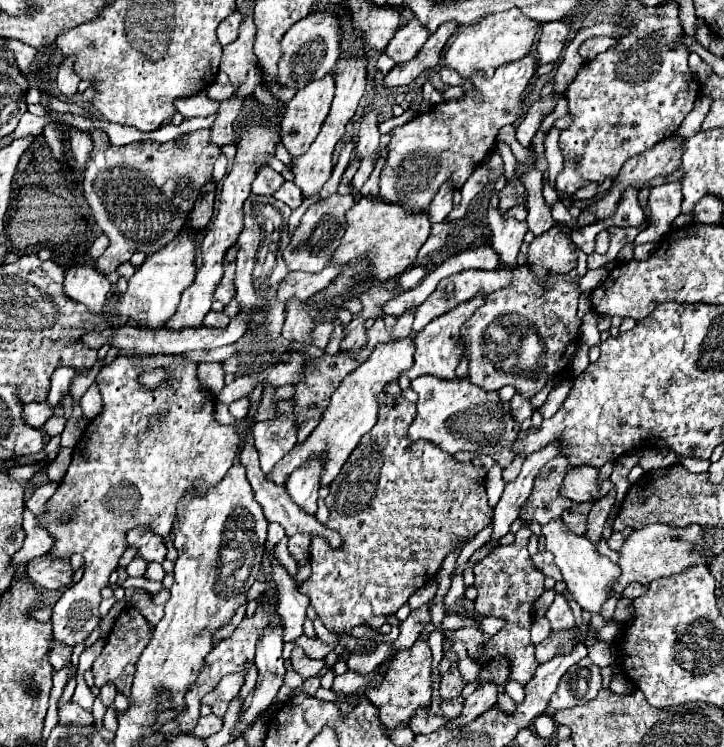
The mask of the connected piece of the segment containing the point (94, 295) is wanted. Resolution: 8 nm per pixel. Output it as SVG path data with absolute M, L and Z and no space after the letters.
M72 266L66 272L64 280L64 294L88 308L92 314L100 314L104 310L104 304L110 294L110 280L96 272L92 266Z

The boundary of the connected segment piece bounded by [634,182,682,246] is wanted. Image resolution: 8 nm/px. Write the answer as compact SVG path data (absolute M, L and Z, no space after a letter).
M666 182L650 188L650 216L648 226L636 236L634 244L644 242L660 242L672 228L674 218L680 214L682 206L682 190L678 182Z

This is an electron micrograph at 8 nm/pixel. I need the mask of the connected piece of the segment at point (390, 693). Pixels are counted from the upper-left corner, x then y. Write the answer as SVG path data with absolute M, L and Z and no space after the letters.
M416 640L412 648L396 652L390 660L386 660L380 668L374 668L370 674L360 674L354 670L348 670L334 678L332 684L338 692L358 692L360 688L366 688L368 700L380 710L380 720L388 730L394 730L400 724L408 724L410 718L422 710L430 708L432 700L432 652L426 640Z

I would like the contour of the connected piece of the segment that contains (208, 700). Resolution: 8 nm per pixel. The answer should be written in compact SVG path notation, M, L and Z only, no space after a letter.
M224 676L222 682L218 684L218 688L216 688L214 692L206 694L206 696L200 700L200 704L208 704L208 706L212 706L212 704L218 702L218 700L230 702L230 700L240 692L242 684L244 684L244 678L242 678L242 676Z

